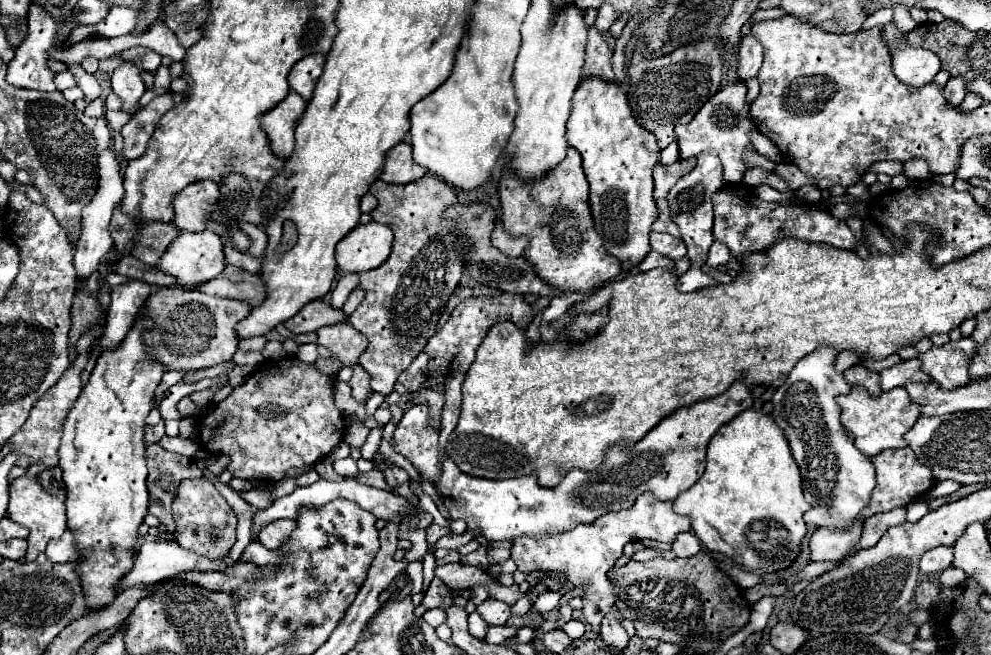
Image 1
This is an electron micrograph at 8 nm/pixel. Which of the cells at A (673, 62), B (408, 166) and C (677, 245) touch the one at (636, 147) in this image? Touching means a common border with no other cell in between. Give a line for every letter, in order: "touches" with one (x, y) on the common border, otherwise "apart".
A: touches (638, 123)
B: apart
C: touches (649, 241)

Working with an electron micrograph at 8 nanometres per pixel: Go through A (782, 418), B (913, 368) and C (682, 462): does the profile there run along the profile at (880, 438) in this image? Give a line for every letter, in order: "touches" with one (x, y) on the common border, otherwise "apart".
A: touches (845, 428)
B: touches (893, 388)
C: apart

